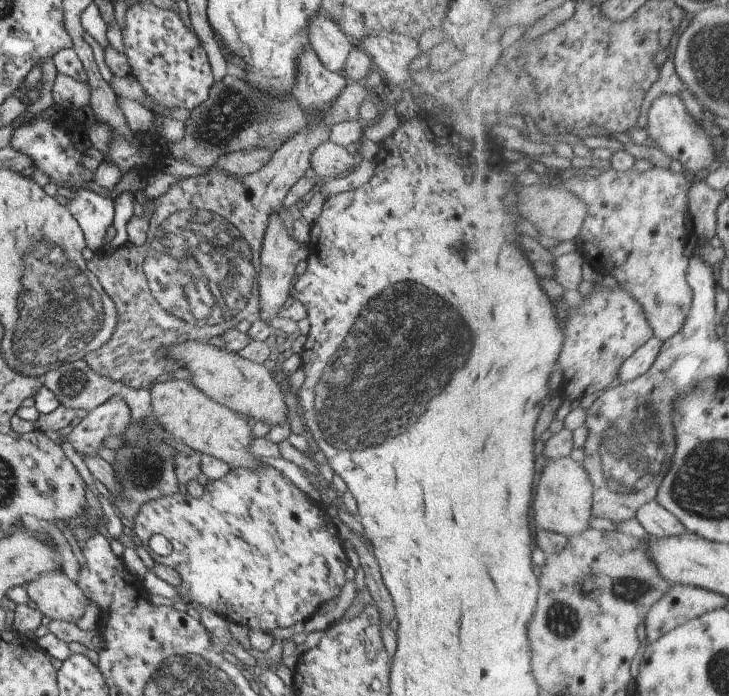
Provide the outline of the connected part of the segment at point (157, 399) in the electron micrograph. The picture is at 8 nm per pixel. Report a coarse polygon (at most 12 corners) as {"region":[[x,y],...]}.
{"region":[[187,379],[148,389],[153,419],[176,442],[231,469],[250,427]]}

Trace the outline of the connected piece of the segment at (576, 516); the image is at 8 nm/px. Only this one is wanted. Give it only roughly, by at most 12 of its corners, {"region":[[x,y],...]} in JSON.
{"region":[[570,457],[550,460],[535,522],[571,538],[590,528],[594,483]]}

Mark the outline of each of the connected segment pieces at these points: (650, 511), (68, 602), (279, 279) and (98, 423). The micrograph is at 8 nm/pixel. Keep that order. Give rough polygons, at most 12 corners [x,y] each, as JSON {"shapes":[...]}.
{"shapes":[[[657,500],[636,518],[653,537],[680,536],[683,521]],[[63,572],[22,586],[43,617],[70,623],[89,603]],[[280,210],[268,216],[257,272],[265,324],[290,300],[295,266],[308,249]],[[119,397],[96,406],[66,435],[80,457],[123,435],[130,410]]]}

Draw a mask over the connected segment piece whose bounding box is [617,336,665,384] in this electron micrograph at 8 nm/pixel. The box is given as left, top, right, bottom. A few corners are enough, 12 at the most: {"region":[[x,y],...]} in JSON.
{"region":[[653,336],[619,369],[617,384],[652,371],[664,342]]}

